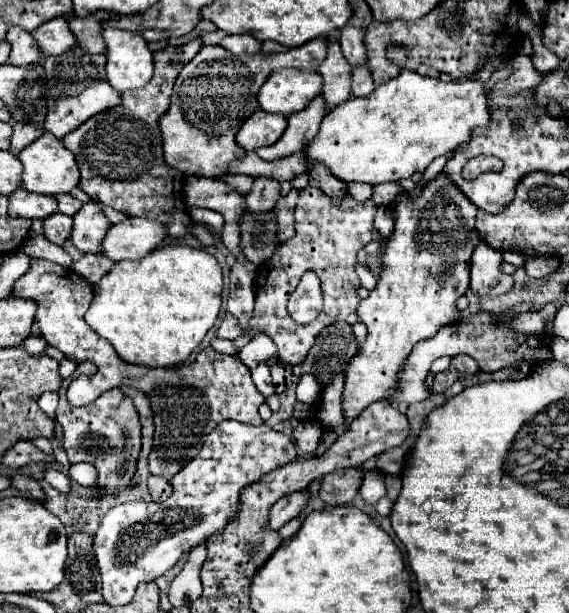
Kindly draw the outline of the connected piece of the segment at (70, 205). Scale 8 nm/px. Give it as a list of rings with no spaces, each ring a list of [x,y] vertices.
[[[63,194],[63,196],[55,196],[57,198],[57,202],[59,202],[59,212],[63,212],[63,214],[69,214],[69,216],[73,216],[73,214],[77,214],[79,210],[81,210],[81,202],[79,200],[75,200],[71,194]]]

